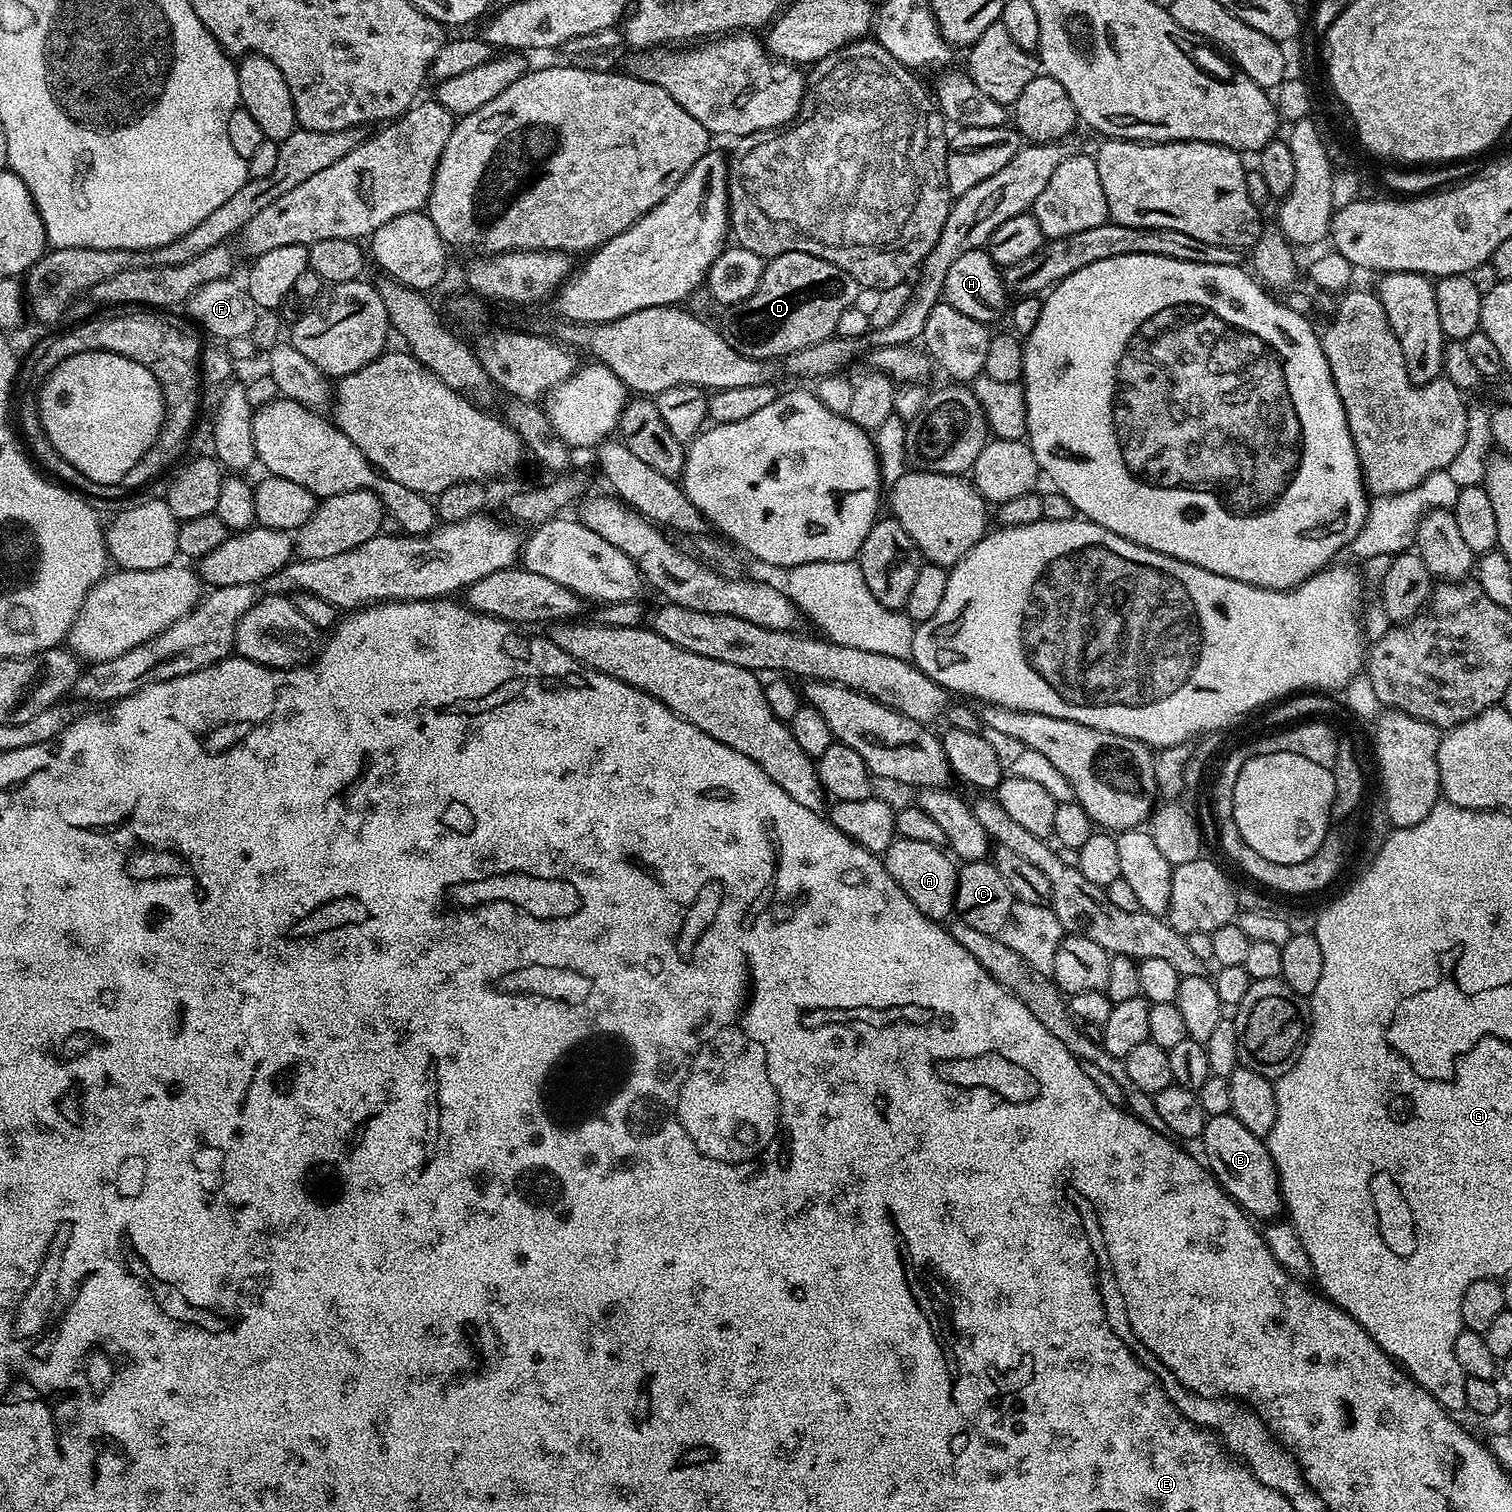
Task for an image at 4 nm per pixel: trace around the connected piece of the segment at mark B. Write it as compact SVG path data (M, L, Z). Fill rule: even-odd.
M1218 1114L1209 1116L1206 1122L1203 1144L1203 1159L1208 1171L1249 1217L1272 1222L1279 1217L1276 1216L1279 1212L1281 1215L1284 1199L1280 1197L1280 1179L1268 1153L1267 1143L1261 1137L1250 1134L1250 1130L1246 1130L1238 1118L1230 1114Z

